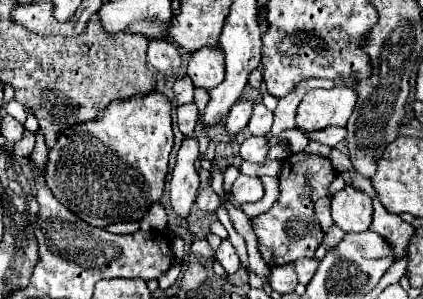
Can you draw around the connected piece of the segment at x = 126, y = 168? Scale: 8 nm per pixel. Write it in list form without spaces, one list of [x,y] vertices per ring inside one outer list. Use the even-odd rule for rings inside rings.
[[[148,93],[112,101],[102,117],[86,125],[86,135],[66,131],[50,149],[44,177],[52,195],[82,221],[108,227],[120,221],[140,221],[160,201],[172,151],[172,103],[164,93]]]

